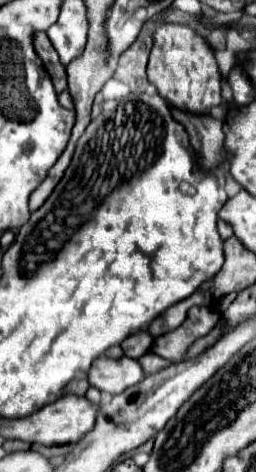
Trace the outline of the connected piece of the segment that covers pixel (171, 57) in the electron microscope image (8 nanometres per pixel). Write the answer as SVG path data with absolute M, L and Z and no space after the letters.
M162 24L154 32L154 44L148 60L148 80L158 88L158 94L180 110L186 112L210 112L212 106L222 102L222 76L210 44L184 24Z

